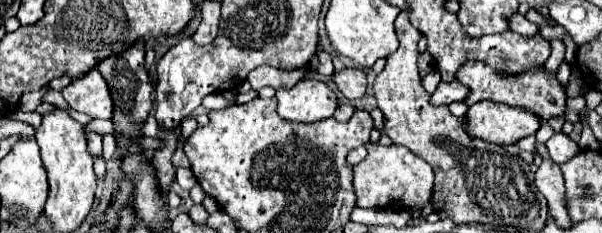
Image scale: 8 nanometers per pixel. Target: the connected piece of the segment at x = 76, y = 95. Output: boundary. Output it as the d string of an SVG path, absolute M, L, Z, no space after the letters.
M93 68L87 76L73 80L67 88L61 90L69 108L83 112L91 118L113 118L113 100L105 78Z

